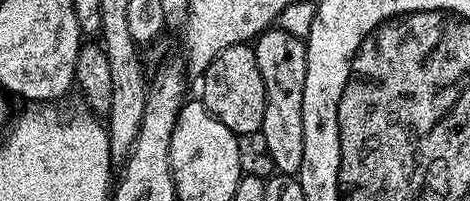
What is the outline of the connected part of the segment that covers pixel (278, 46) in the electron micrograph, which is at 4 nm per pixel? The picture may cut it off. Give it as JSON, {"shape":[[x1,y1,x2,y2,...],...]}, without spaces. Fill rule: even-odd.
{"shape":[[278,28,263,31,254,39,257,68,265,80,265,145,273,155,273,164,281,174,298,175,305,160,305,132,303,131,303,101,305,100,305,72,307,71,307,43]]}

